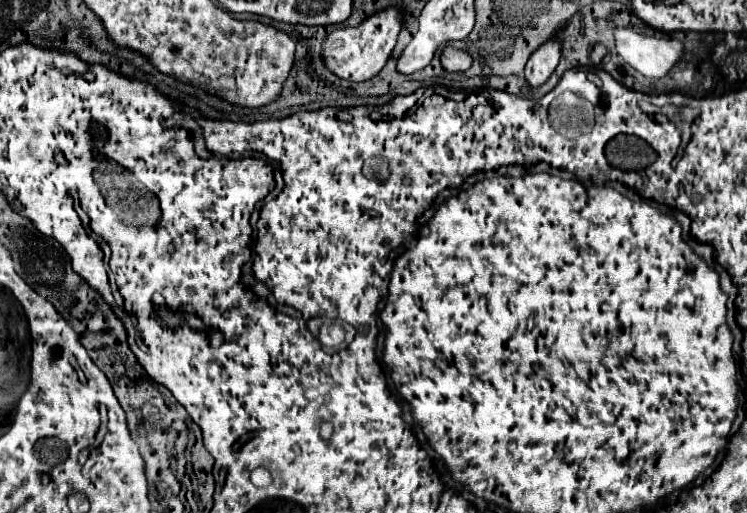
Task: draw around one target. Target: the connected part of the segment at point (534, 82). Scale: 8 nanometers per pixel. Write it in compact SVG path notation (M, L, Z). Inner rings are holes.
M550 39L538 51L534 51L534 55L528 59L526 69L524 69L524 77L526 77L528 85L540 87L546 83L546 79L554 73L556 65L560 61L560 49L562 49L560 41Z

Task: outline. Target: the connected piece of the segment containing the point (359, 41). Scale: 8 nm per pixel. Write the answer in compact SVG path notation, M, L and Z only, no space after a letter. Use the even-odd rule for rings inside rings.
M390 7L386 11L380 11L368 17L358 27L338 27L330 31L322 43L322 59L326 67L336 77L346 79L346 81L360 83L360 81L372 79L386 65L396 45L396 37L400 33L400 17L402 17L402 11Z

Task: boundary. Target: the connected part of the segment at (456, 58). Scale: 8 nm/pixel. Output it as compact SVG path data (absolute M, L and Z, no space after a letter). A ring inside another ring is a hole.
M448 45L448 47L442 49L440 63L448 73L462 73L462 71L472 67L472 57L466 51Z

